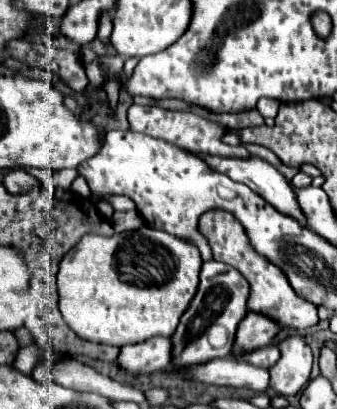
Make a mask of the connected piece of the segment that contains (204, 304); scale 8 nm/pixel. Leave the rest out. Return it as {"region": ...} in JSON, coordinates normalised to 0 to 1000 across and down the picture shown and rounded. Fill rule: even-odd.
{"region":[[[650,638],[602,643],[591,707],[585,707],[567,746],[543,765],[525,809],[513,814],[513,888],[507,888],[507,897],[513,902],[561,897],[561,892],[614,888],[614,883],[644,878],[644,873],[674,873],[685,863],[685,848],[691,848],[703,795],[733,770],[733,731],[739,731],[739,692],[697,653],[650,643]],[[632,790],[650,790],[674,804],[680,834],[668,848],[644,853],[620,839],[614,809]]]}

